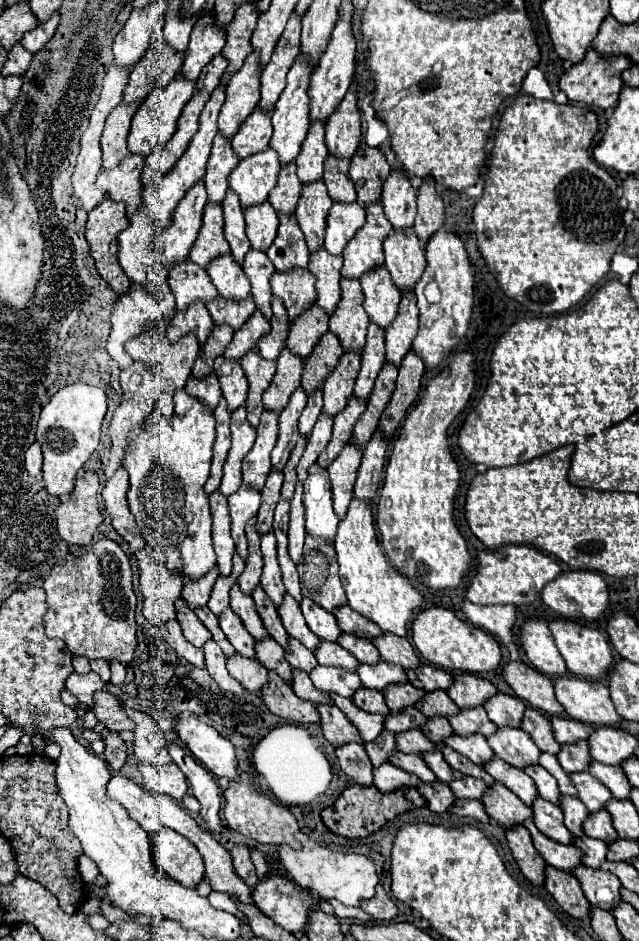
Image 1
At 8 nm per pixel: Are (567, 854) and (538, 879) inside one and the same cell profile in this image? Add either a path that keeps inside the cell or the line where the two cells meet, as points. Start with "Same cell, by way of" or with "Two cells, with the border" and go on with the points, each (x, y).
Two cells, with the border (523, 824), (528, 829), (528, 832), (530, 832), (534, 848), (540, 853), (540, 856), (547, 865)

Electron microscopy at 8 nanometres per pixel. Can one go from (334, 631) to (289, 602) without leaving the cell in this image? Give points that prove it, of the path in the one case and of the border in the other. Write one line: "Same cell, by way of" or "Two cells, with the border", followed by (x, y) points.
Two cells, with the border (300, 603), (301, 613), (304, 615), (308, 628), (314, 634), (316, 634), (318, 638), (321, 639)

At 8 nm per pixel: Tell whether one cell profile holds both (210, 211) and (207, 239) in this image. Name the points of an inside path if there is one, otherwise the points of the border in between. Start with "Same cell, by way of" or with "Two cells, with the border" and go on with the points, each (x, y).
Same cell, by way of (208, 225)

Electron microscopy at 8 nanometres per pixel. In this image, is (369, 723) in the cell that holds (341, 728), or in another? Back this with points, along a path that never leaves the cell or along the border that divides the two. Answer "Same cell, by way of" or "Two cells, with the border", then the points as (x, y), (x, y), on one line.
Two cells, with the border (334, 705), (342, 710), (346, 718), (358, 729), (364, 742)

